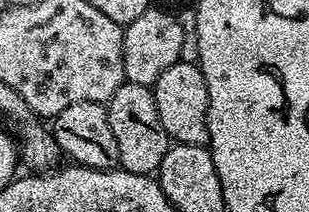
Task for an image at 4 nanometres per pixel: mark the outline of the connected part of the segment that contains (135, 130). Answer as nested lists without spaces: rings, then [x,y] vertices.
[[[125,80],[120,87],[116,87],[116,95],[112,95],[105,106],[108,123],[112,123],[112,136],[115,137],[116,148],[120,151],[119,166],[136,175],[157,174],[172,142],[168,131],[164,131],[164,123],[160,123],[153,88]]]

